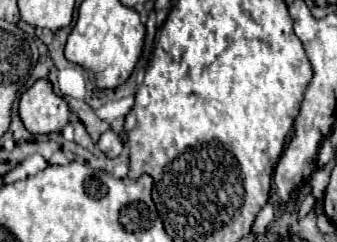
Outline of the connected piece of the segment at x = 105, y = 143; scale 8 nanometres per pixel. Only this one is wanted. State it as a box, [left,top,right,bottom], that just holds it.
[96,130,124,158]

